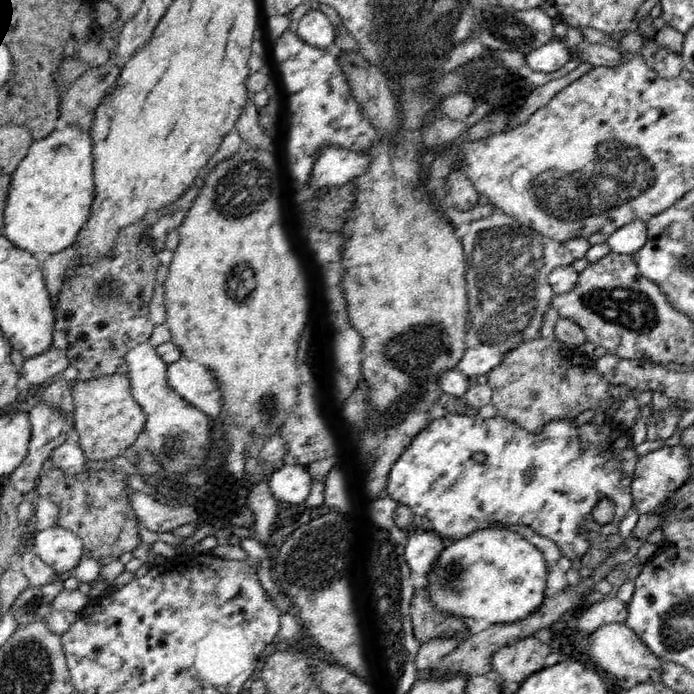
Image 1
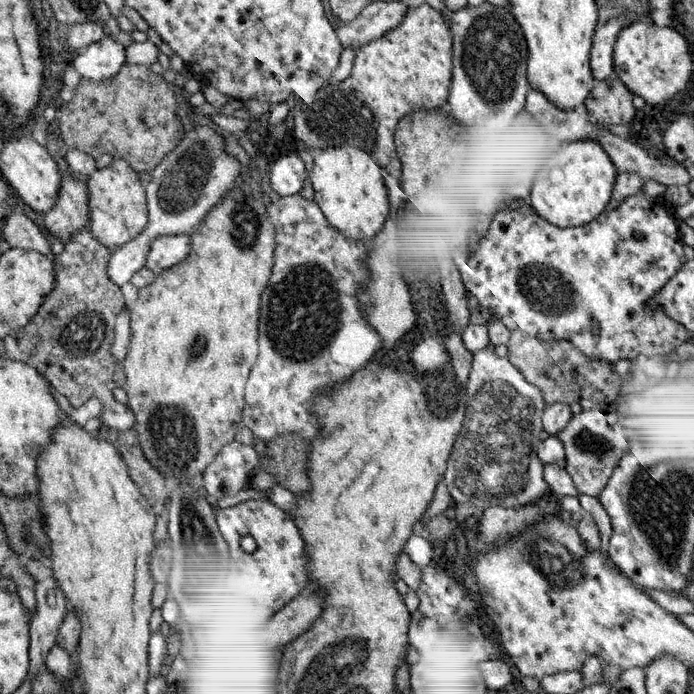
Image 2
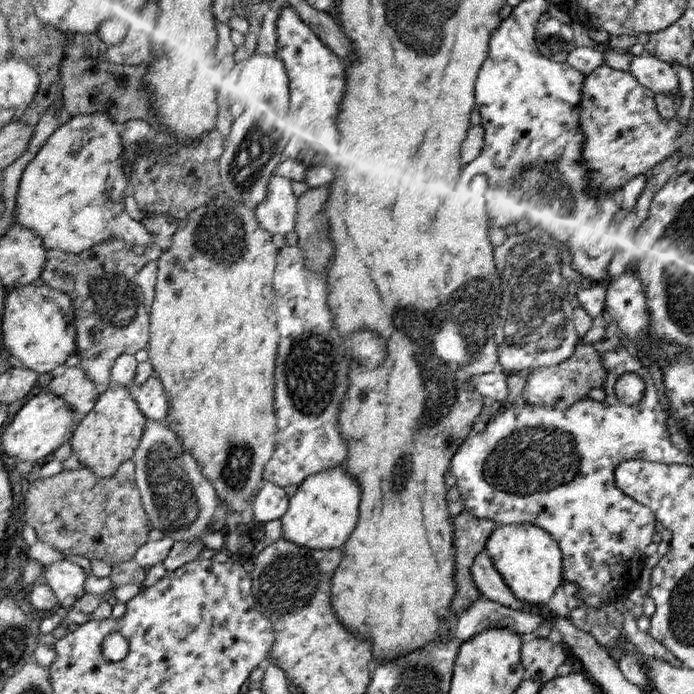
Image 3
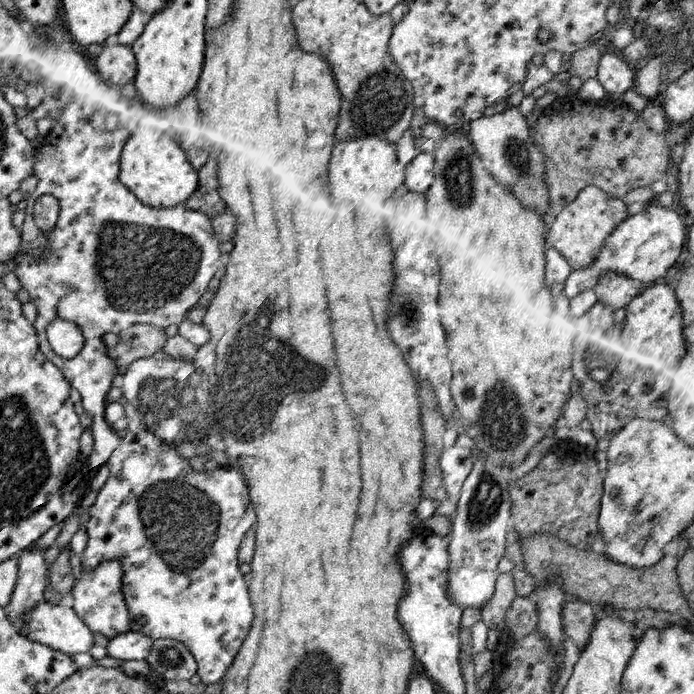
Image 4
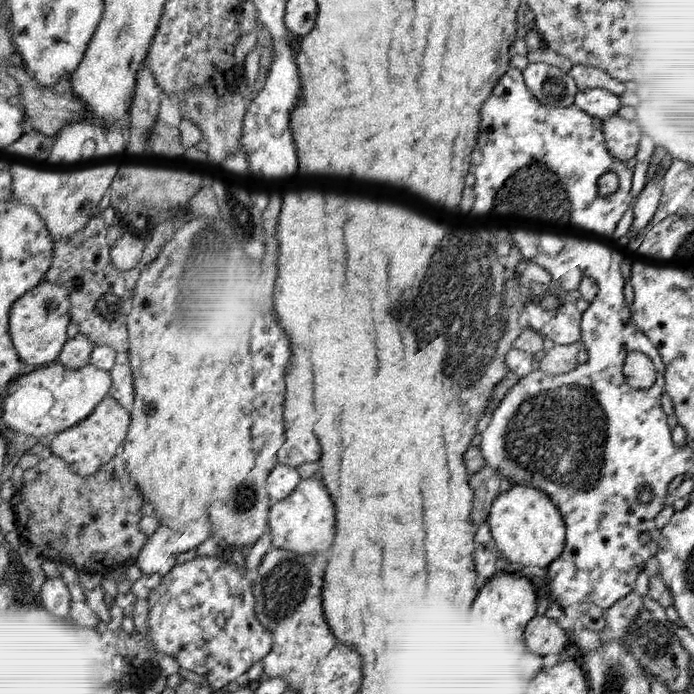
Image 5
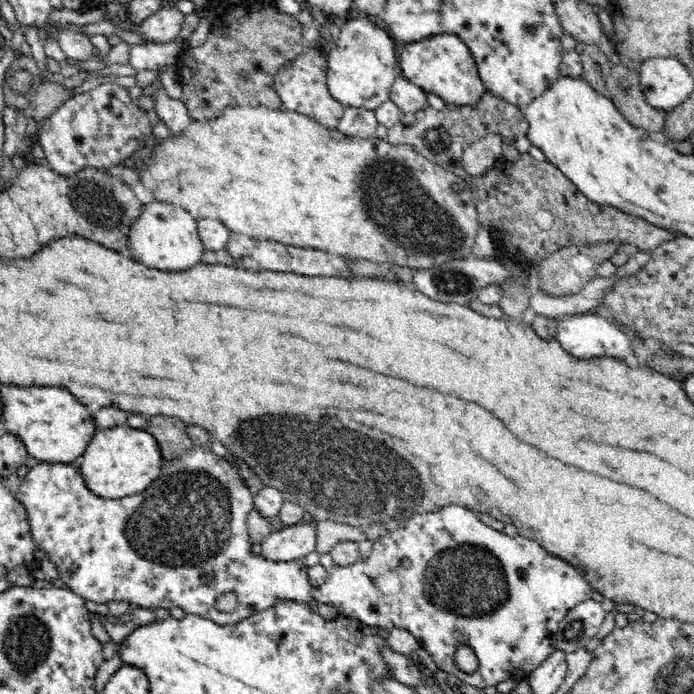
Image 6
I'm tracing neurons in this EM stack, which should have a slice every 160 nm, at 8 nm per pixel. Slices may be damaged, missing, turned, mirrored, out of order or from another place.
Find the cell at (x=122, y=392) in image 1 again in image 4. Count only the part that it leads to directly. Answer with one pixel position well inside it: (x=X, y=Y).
(x=576, y=233)

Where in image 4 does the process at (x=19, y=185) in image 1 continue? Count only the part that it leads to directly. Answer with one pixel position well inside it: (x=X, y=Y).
(x=654, y=484)

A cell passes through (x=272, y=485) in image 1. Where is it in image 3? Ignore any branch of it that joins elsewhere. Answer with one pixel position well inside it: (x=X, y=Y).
(x=271, y=504)

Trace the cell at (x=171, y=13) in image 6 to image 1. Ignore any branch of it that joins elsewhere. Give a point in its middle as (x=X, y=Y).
(x=62, y=548)

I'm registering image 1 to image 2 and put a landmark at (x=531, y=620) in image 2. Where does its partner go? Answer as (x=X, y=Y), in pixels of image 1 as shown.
(x=590, y=121)

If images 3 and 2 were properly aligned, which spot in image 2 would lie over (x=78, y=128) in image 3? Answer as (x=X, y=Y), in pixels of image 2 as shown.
(x=15, y=490)

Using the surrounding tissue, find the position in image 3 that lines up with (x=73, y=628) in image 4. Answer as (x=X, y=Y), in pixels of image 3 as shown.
(x=654, y=85)

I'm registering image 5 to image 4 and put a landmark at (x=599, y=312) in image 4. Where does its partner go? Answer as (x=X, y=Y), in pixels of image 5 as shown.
(x=86, y=346)

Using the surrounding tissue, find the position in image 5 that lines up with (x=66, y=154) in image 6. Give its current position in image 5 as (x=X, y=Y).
(x=239, y=649)

